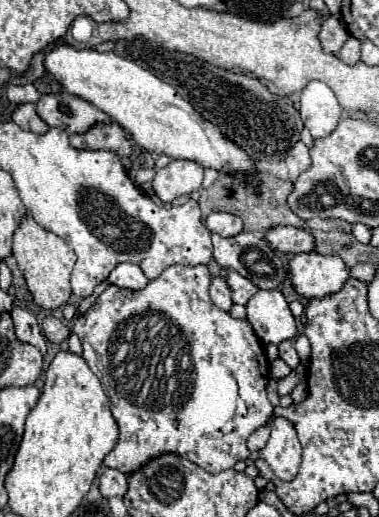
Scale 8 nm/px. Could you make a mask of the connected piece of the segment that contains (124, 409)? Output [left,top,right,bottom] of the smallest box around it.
[72,266,302,480]

